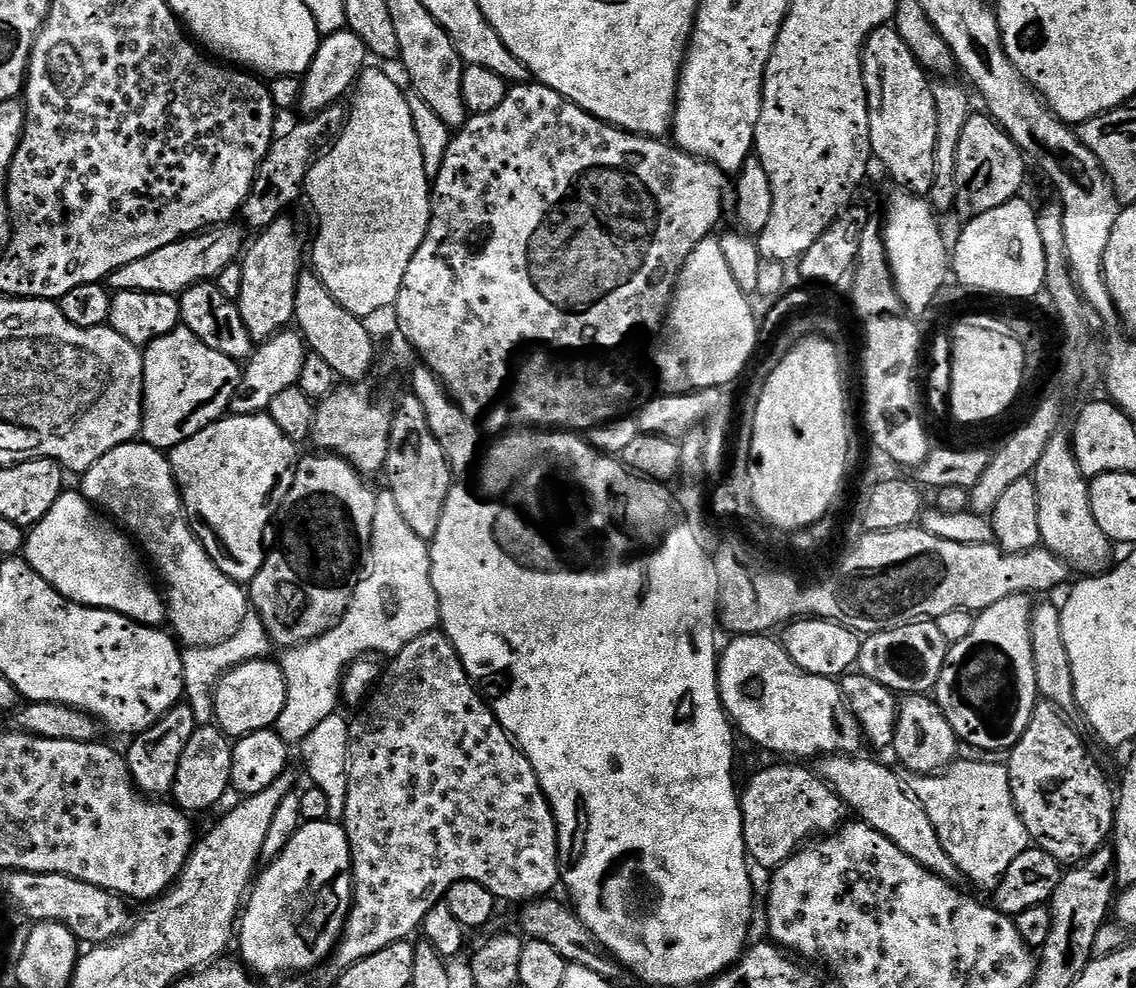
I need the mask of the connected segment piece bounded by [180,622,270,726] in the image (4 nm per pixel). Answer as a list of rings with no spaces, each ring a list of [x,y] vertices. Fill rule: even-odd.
[[[245,622],[226,642],[209,648],[184,648],[181,651],[184,696],[196,715],[197,725],[207,725],[213,719],[214,704],[210,697],[218,681],[239,664],[248,664],[251,660],[267,657],[268,648],[270,649],[270,641],[264,632],[264,625],[259,622]]]

